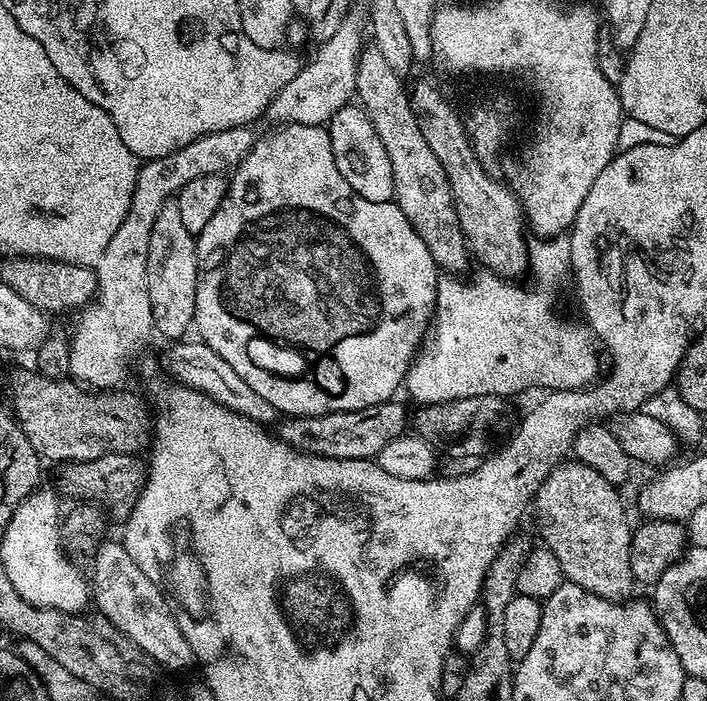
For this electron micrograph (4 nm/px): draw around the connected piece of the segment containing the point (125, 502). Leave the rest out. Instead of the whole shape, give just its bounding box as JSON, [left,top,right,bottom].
[55,452,146,521]

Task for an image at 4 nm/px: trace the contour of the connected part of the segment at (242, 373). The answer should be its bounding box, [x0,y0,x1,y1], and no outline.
[194,124,438,418]

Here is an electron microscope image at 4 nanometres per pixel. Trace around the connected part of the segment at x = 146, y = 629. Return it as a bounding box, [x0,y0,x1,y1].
[90,539,196,672]

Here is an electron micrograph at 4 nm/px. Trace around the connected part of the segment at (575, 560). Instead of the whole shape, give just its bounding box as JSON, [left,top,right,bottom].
[534,462,634,602]

